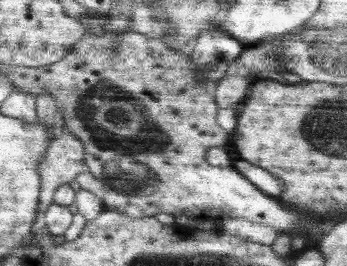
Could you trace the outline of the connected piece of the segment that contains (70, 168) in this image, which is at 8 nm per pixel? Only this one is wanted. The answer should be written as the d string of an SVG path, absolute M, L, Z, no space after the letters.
M67 130L64 136L54 139L48 147L46 159L42 159L40 174L43 181L42 205L36 223L43 226L46 224L46 212L56 203L56 191L60 186L89 174L84 140Z

